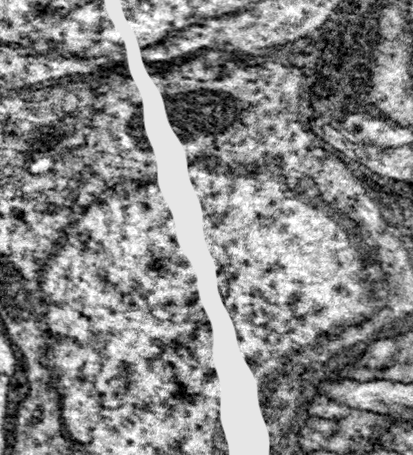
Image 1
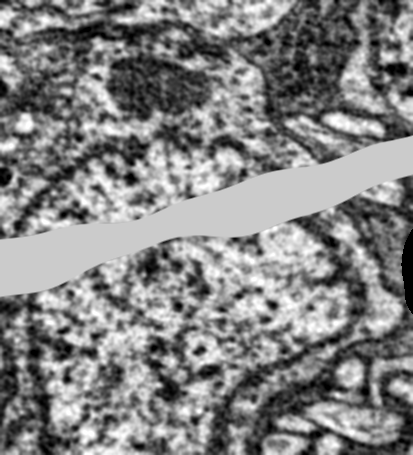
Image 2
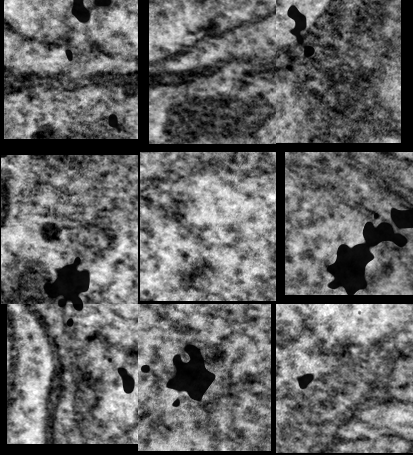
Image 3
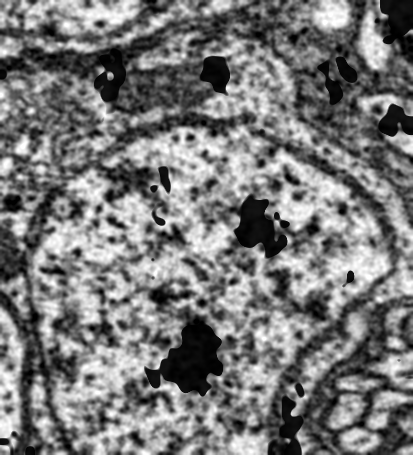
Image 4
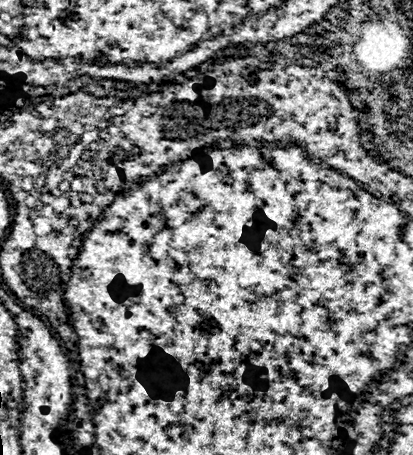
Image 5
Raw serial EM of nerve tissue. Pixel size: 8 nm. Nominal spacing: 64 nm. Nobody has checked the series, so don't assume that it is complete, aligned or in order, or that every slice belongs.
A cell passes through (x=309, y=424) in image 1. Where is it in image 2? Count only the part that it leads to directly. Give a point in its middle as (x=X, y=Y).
(x=276, y=447)

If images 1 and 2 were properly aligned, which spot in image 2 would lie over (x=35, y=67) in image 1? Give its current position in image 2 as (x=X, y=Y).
(x=21, y=20)

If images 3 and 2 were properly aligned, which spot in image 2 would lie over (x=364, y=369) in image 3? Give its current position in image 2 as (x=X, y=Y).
(x=321, y=368)

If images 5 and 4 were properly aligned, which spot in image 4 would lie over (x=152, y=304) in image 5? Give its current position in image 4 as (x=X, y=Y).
(x=105, y=273)

